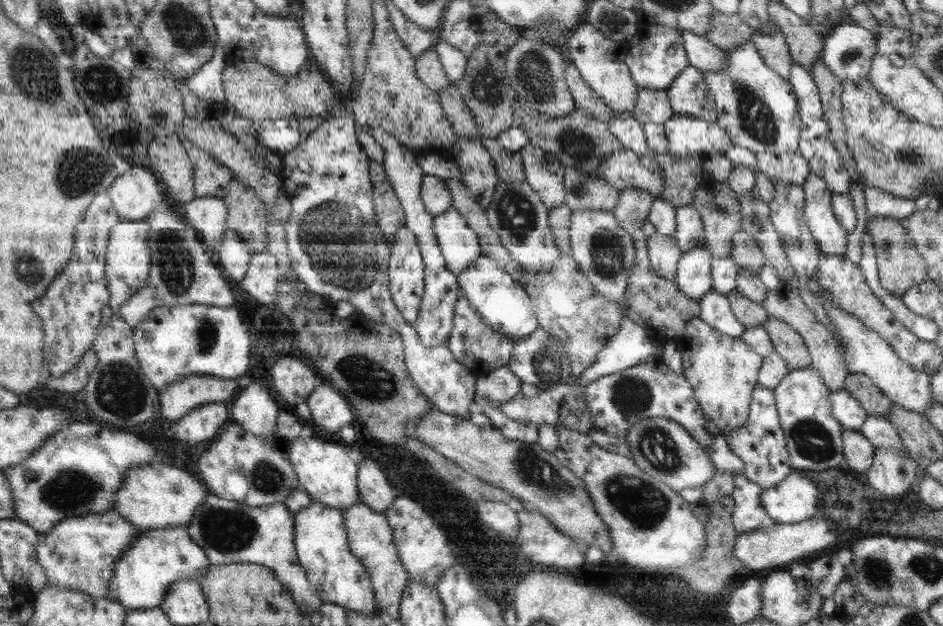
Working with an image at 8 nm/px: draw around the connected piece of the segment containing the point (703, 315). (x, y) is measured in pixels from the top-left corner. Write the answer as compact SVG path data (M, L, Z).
M710 291L702 296L698 304L701 311L699 317L719 333L732 338L743 335L746 326L740 324L740 321L734 316L727 296Z

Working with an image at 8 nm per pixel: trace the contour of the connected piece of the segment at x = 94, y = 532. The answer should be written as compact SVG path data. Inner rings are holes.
M112 509L104 514L66 517L46 532L38 533L37 561L42 565L47 581L60 588L106 597L115 564L137 538L139 530Z

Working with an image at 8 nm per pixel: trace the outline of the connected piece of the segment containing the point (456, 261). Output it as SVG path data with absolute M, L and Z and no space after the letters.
M453 206L434 217L433 228L450 272L460 274L483 255L476 234Z

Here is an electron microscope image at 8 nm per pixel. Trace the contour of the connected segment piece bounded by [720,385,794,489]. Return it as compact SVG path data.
M757 385L752 393L748 420L738 428L722 430L729 447L744 462L743 475L763 489L770 488L784 480L793 471L785 436L778 418L773 390Z

